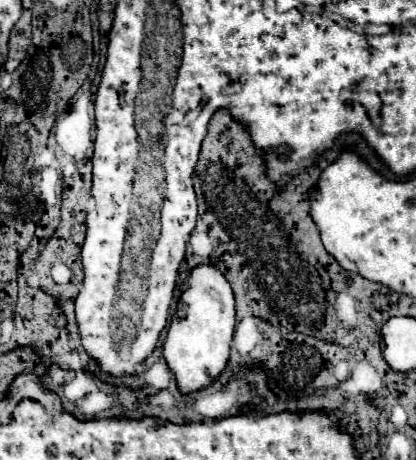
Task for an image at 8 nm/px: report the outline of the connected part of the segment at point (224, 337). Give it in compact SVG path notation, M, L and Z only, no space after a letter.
M211 263L195 265L187 275L187 287L179 297L179 305L163 343L163 357L175 373L181 393L207 387L219 377L229 361L229 347L235 327L235 297L223 271Z

